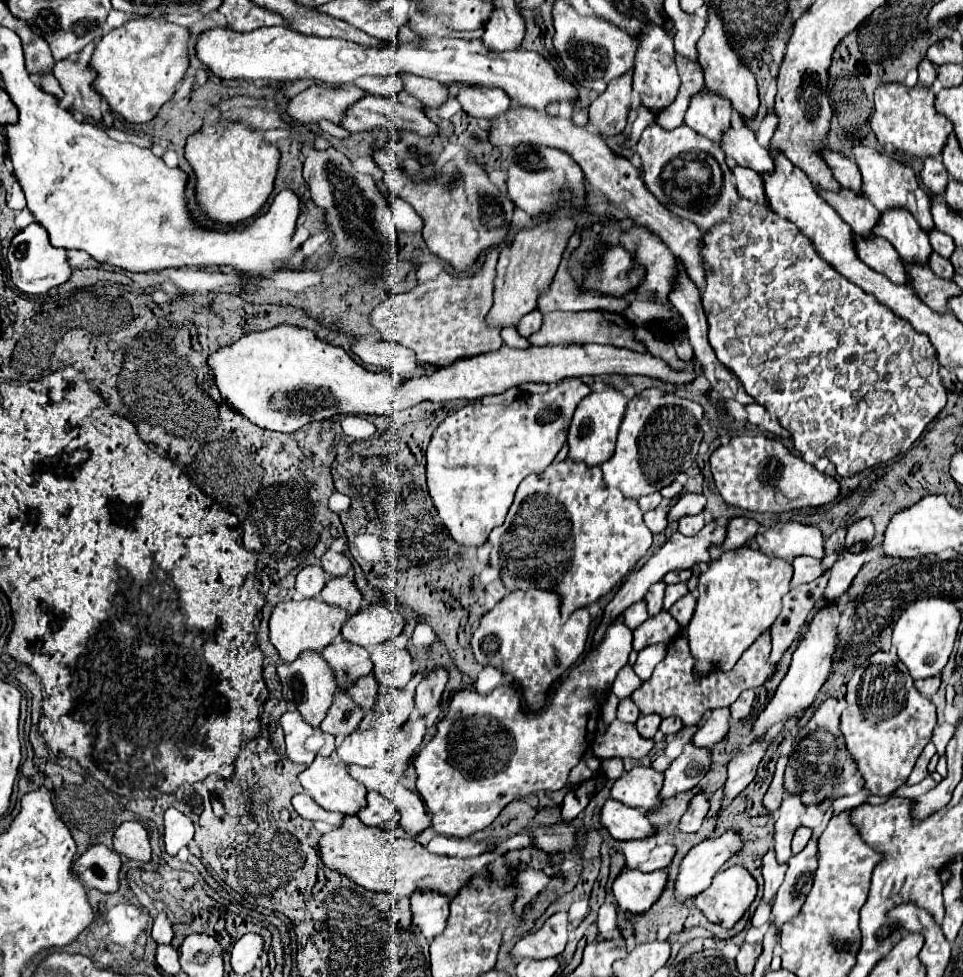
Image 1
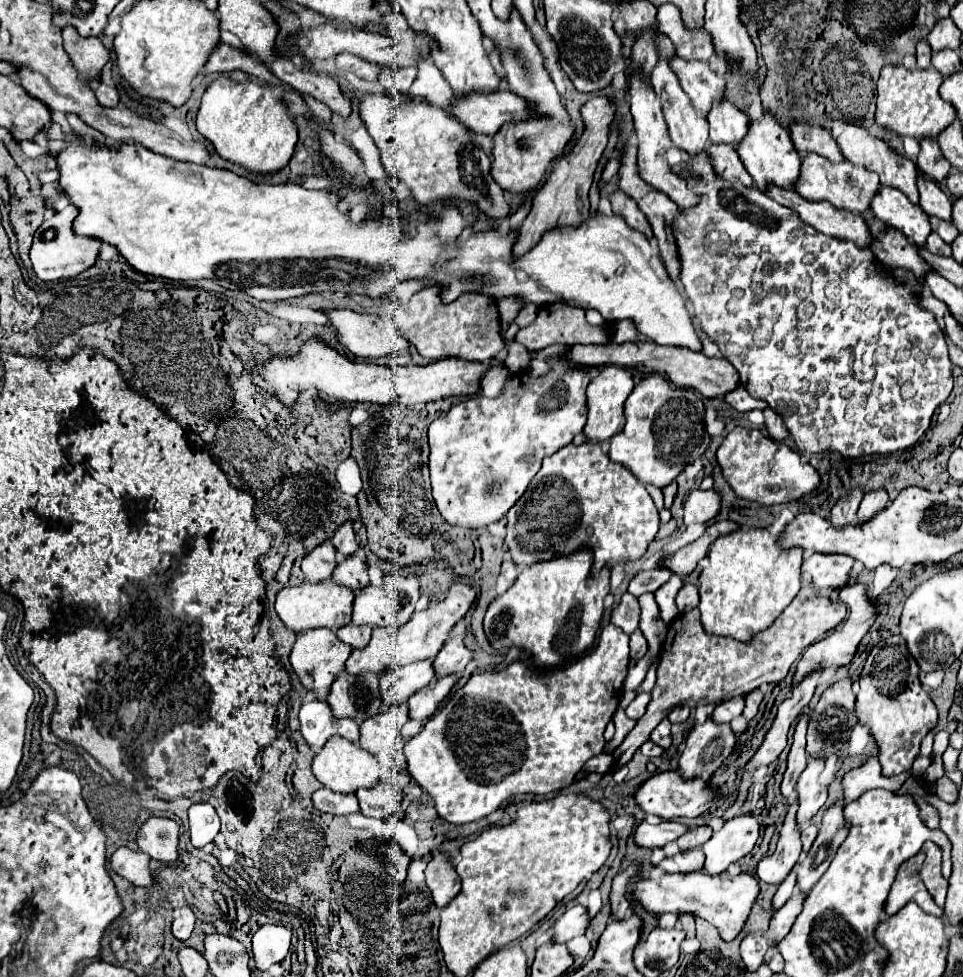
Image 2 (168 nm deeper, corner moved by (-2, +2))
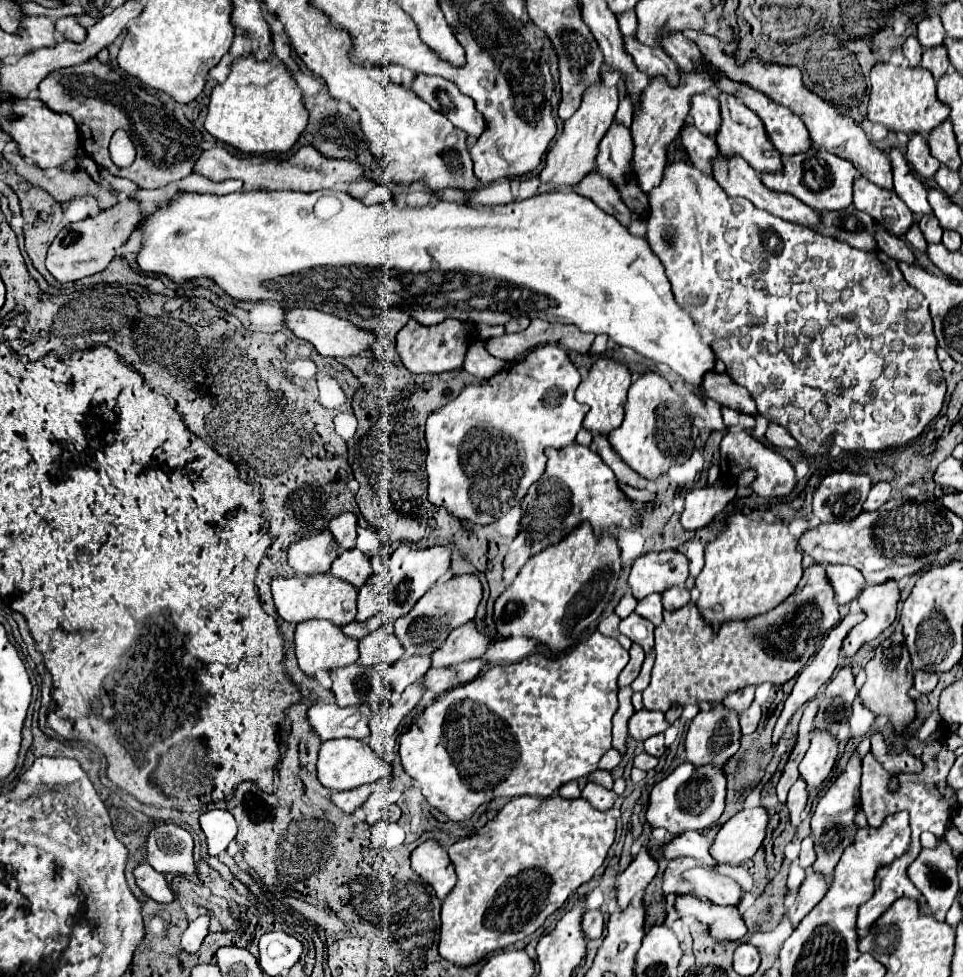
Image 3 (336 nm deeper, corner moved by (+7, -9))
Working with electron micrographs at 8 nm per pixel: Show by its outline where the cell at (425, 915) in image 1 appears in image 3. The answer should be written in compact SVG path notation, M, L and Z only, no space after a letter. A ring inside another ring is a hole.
M428 840L412 852L412 870L434 888L440 900L444 900L456 884L448 852L436 840Z

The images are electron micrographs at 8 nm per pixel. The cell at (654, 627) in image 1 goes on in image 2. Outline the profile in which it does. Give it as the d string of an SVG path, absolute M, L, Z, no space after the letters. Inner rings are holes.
M635 631L631 635L631 657L633 659L641 659L647 653L647 641L641 635L641 631Z

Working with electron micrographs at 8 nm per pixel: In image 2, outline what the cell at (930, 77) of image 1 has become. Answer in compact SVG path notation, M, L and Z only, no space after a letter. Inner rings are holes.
M925 41L917 43L917 67L919 69L927 69L931 65L931 47Z

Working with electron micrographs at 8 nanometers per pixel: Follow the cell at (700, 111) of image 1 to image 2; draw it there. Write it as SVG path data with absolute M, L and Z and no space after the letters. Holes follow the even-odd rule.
M677 53L669 59L671 71L679 77L683 91L687 91L691 103L705 115L715 99L723 99L725 81L709 67L707 61L681 59Z

